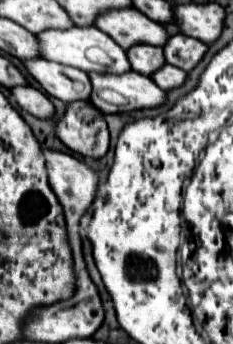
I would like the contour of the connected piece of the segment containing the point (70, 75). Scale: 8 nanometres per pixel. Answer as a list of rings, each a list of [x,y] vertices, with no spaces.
[[[29,60],[25,62],[25,66],[47,94],[63,100],[65,104],[75,100],[89,102],[89,94],[93,88],[89,76],[83,70],[49,60]]]

